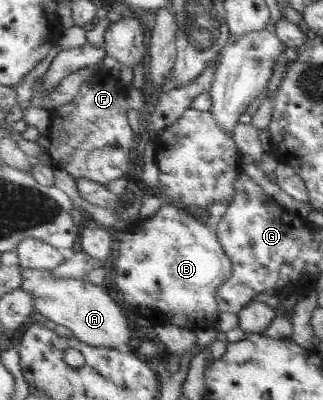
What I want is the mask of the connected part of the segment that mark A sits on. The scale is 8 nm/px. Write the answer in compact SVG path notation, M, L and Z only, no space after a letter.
M22 267L22 271L24 271L24 282L21 288L29 290L35 296L36 310L45 318L47 317L58 325L71 328L76 337L88 344L97 347L133 350L130 342L132 342L132 334L136 327L130 326L130 320L128 320L124 308L108 294L104 286L79 278L55 278L52 270L34 270L34 268Z

